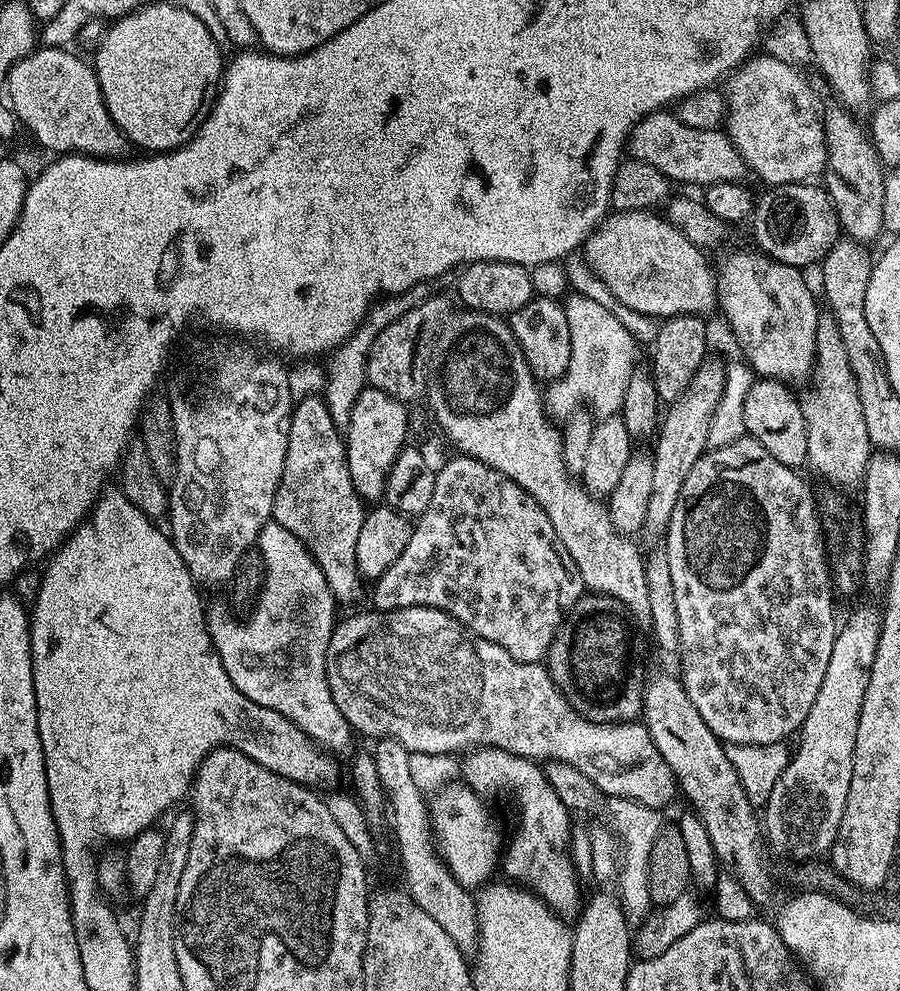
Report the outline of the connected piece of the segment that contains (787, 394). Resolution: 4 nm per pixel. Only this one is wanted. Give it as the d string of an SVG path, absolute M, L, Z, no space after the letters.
M767 378L753 379L750 394L746 396L746 414L744 415L744 430L752 439L758 441L782 466L803 469L808 463L806 450L806 418L801 401L791 387L778 380Z

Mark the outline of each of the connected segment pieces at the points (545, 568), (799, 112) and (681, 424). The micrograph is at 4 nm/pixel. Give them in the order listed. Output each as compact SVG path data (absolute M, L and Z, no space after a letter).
M456 454L453 457L453 460L448 460L441 468L439 465L435 469L434 495L430 498L430 506L415 521L410 534L410 542L406 542L406 550L402 550L402 554L398 554L398 559L394 561L394 566L390 566L390 570L386 570L386 574L382 574L379 580L371 585L371 607L383 613L412 606L437 608L450 614L461 626L469 628L481 640L502 646L502 650L506 650L510 658L527 664L541 663L547 657L550 646L556 635L560 633L570 610L575 609L576 603L585 595L586 589L582 582L582 574L578 574L578 566L574 558L564 556L564 547L558 534L554 534L554 526L550 526L550 518L546 518L546 510L542 510L542 506L538 506L538 502L534 502L534 498L529 496L526 490L522 490L518 482L506 478L506 474L486 466L482 461L475 460L473 456Z
M753 54L726 80L728 137L738 154L742 154L747 171L751 175L753 172L758 179L765 180L765 185L768 186L806 184L823 177L824 169L828 166L822 107L820 108L807 78L802 73L800 68L792 68L786 62L778 62L778 58L773 56Z
M706 358L702 366L694 374L690 386L672 408L663 413L654 437L656 449L651 449L650 455L654 462L654 494L650 494L650 506L646 506L646 522L639 535L645 545L655 540L663 541L668 534L670 518L674 514L674 506L678 506L678 494L682 494L682 485L686 483L686 474L694 467L694 462L709 451L710 422L714 422L714 414L718 410L718 402L724 393L723 363Z

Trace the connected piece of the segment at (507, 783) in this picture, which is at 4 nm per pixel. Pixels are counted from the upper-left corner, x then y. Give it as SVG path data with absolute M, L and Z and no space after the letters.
M477 747L475 750L469 751L464 758L464 764L462 760L463 783L478 793L483 793L484 788L509 788L512 791L513 798L516 799L517 806L520 807L520 825L517 826L512 841L509 844L507 841L502 852L502 872L509 876L509 881L523 886L528 892L543 900L557 916L569 918L568 916L573 915L572 917L575 917L581 911L582 896L580 900L581 877L576 871L576 865L572 862L570 851L574 831L574 825L572 825L574 816L573 813L568 811L568 807L562 802L562 798L558 798L558 794L554 794L554 786L550 786L550 782L544 777L543 767L540 767L533 760L515 756L501 748Z

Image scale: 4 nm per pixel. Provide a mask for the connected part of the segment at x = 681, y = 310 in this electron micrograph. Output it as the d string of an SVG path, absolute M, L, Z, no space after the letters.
M613 211L611 215L605 219L604 223L584 241L582 245L583 259L587 260L588 267L598 277L602 278L602 282L606 282L606 290L610 290L610 294L614 294L617 304L622 306L630 306L632 312L637 312L643 316L653 318L667 318L669 316L698 316L703 317L704 312L708 312L711 308L715 309L718 304L718 293L716 291L717 273L708 265L705 249L694 246L694 242L690 242L690 238L686 238L686 234L679 232L674 225L669 222L663 215L657 214L655 211L647 212L618 212Z

